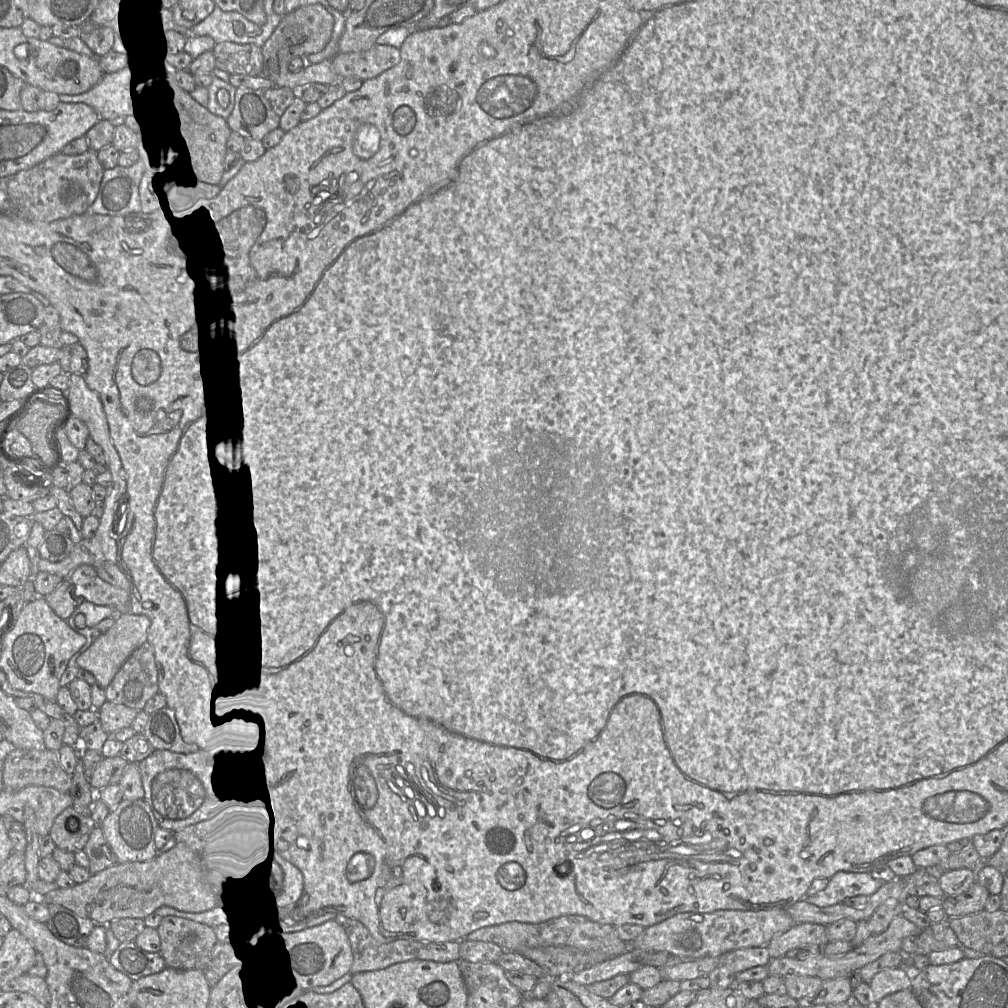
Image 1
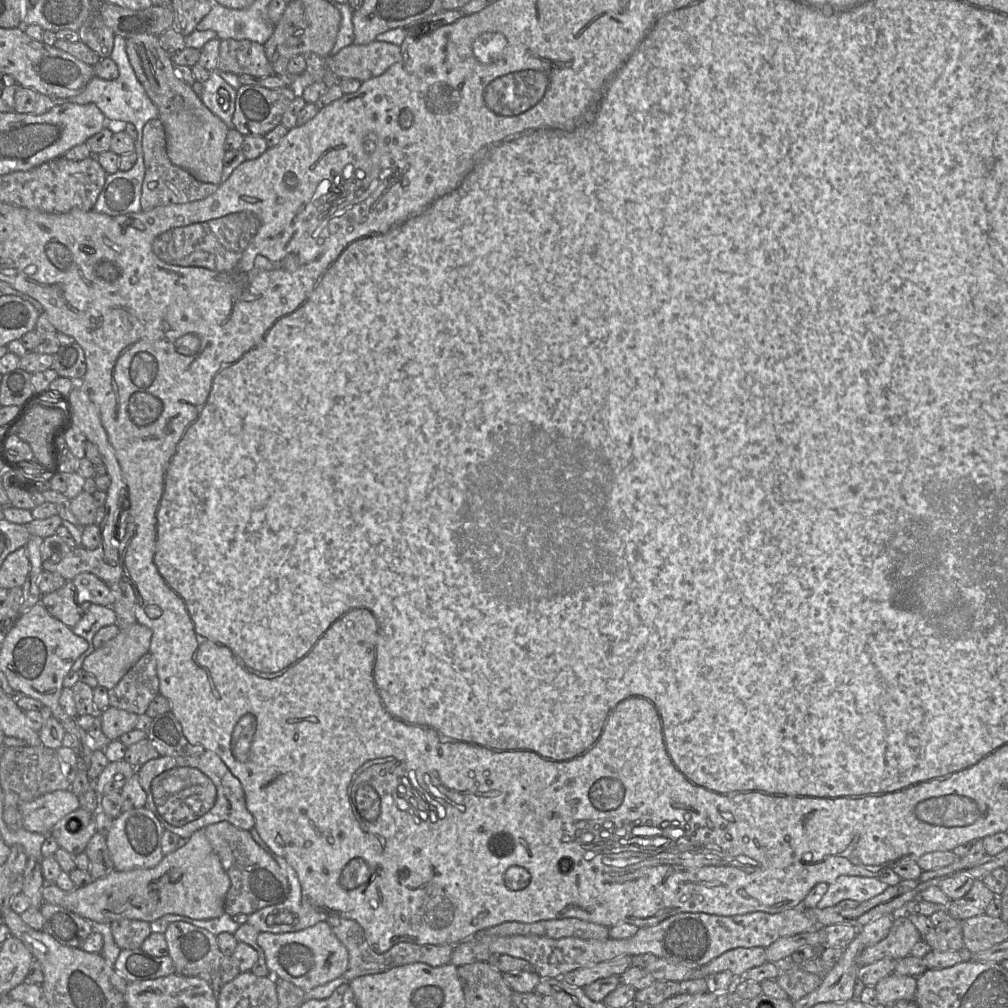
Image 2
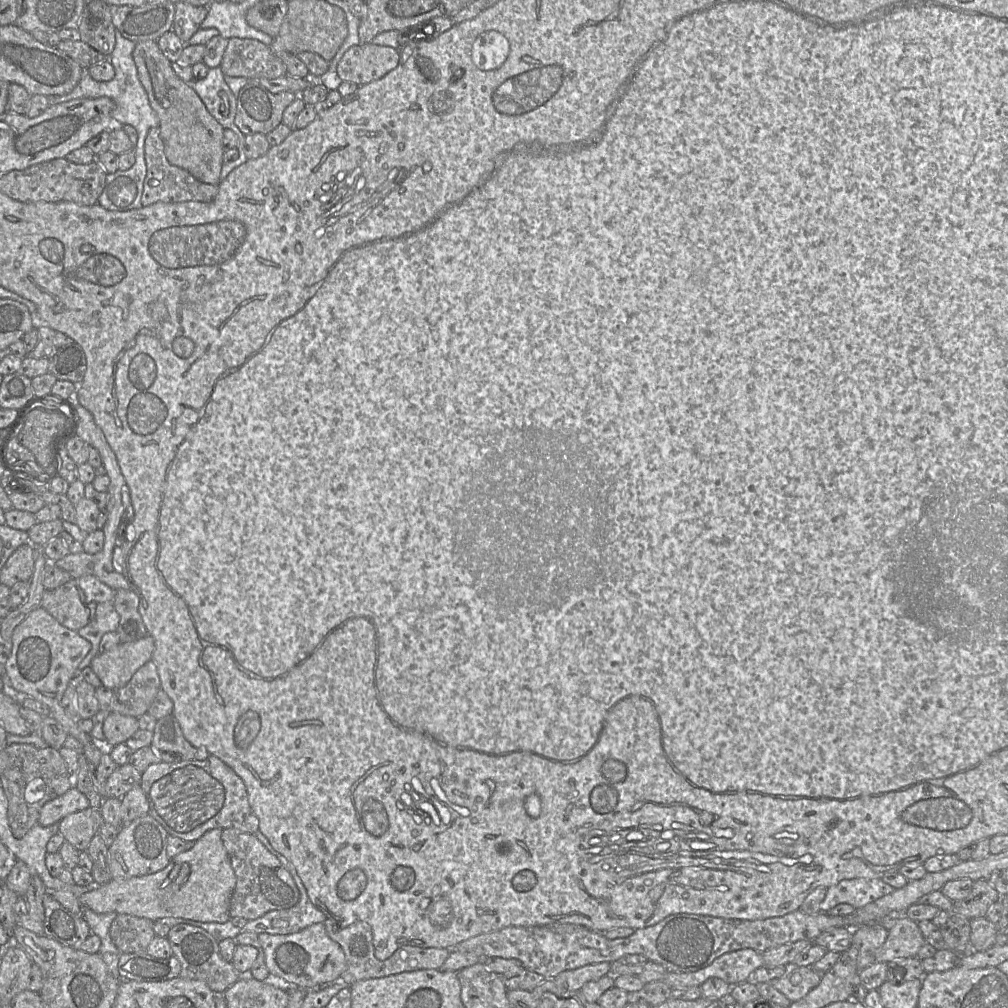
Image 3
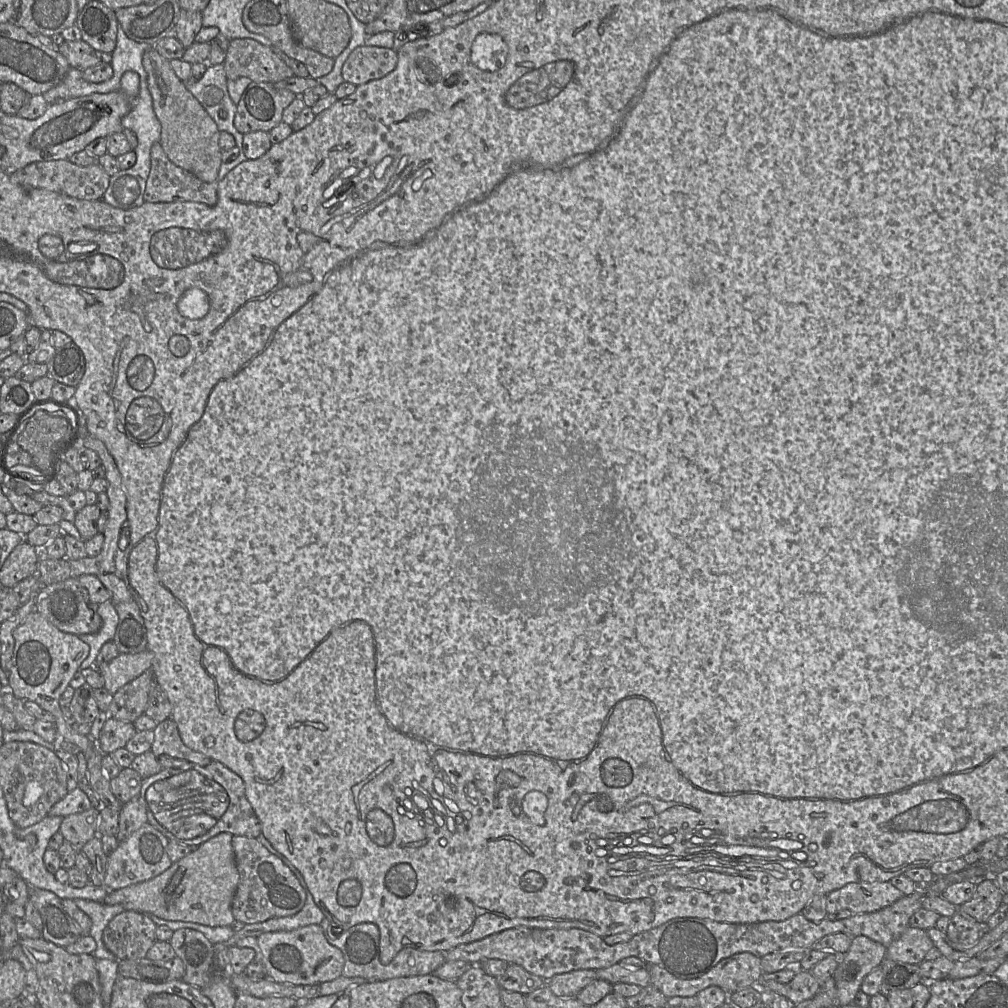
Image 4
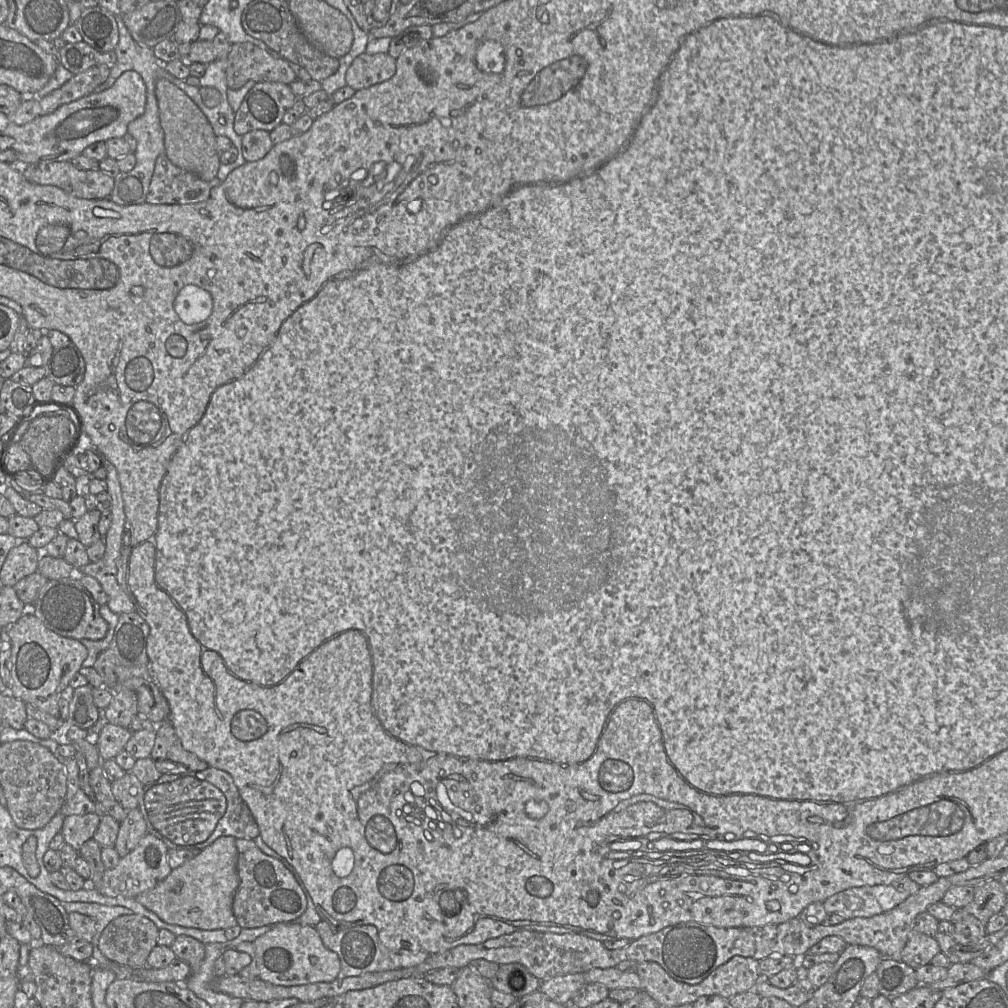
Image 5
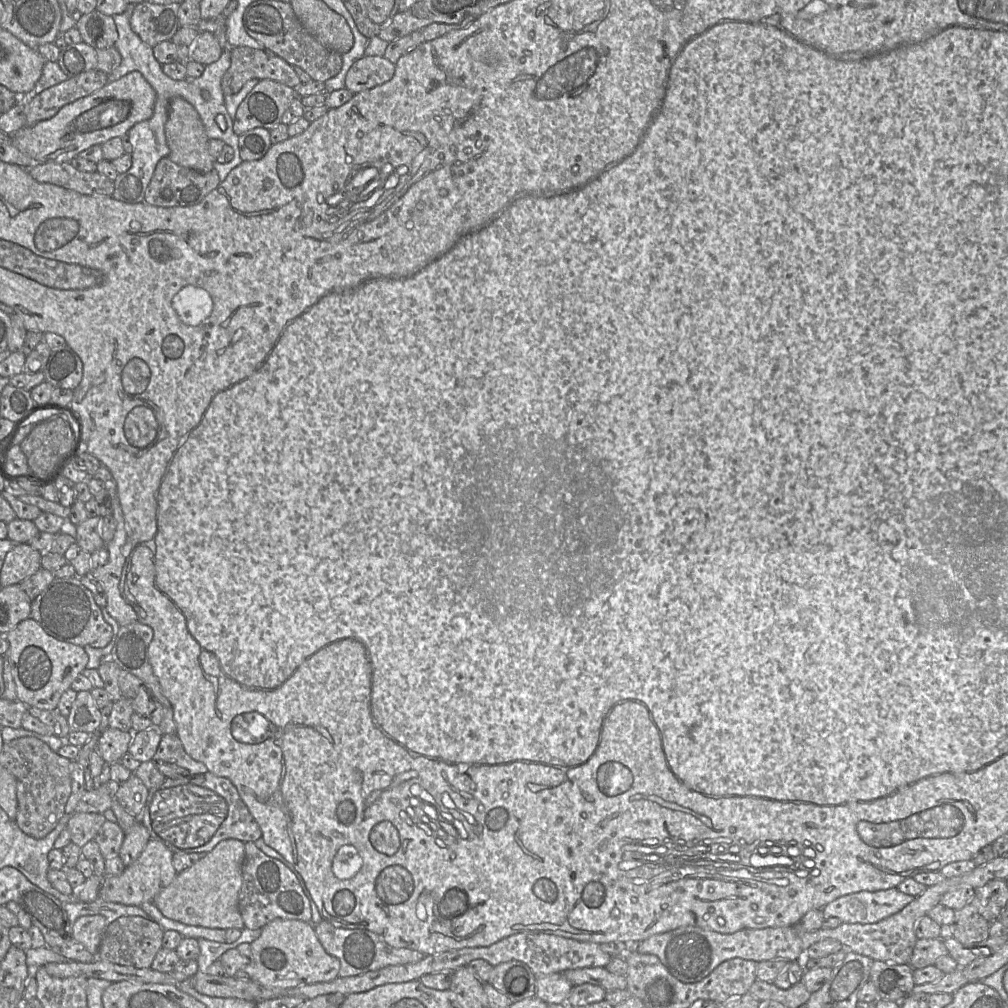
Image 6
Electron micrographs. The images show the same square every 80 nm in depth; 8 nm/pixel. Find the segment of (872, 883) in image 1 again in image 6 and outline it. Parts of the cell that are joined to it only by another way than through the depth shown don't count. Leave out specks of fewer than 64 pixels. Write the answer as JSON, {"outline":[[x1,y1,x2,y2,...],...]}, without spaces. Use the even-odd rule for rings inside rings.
{"outline":[[896,887,879,891,860,891,836,898,822,908,824,920,837,917,842,923,875,923,911,903,915,897]]}

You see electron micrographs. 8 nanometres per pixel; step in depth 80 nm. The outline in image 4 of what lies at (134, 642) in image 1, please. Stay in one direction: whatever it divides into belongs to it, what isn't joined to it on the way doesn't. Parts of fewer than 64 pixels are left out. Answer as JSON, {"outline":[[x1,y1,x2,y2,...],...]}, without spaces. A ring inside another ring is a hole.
{"outline":[[147,649,135,654,120,653,98,670,103,676,104,688,114,695,124,685,150,670,152,664,153,653]]}

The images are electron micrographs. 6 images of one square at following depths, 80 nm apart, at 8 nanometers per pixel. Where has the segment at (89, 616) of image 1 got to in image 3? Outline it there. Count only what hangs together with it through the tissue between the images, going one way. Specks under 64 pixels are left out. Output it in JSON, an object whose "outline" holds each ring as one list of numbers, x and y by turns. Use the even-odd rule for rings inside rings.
{"outline":[[113,602,97,603,95,618,77,632,91,643,91,649,80,662,77,670,90,667,91,661,99,653,102,636,111,631,116,631,119,625,119,614]]}

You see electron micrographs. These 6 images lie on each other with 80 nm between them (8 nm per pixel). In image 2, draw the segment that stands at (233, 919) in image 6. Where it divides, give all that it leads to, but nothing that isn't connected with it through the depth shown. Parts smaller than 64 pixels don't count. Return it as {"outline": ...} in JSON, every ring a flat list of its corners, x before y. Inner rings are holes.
{"outline":[[202,828,194,832,183,847,164,855,153,868,114,870,87,886,66,892,62,907,98,923,120,919,151,923,166,914,195,920,212,919,225,913,224,904,230,885,231,880]]}

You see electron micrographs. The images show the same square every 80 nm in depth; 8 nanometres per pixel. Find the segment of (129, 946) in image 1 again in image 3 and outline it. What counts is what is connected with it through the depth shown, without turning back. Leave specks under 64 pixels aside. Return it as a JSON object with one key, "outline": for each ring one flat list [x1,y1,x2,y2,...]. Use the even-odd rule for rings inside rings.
{"outline":[[146,952,122,953,118,972,121,980,161,982,179,977,181,964,174,955,168,959,159,959]]}

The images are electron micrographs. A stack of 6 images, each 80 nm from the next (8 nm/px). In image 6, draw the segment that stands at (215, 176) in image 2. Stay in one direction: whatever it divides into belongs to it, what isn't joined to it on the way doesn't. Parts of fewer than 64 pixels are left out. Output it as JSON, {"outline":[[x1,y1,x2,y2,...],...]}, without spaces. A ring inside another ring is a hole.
{"outline":[[173,97,168,103,165,135,174,163,207,173,214,169,215,159,209,153,209,138,196,109,185,99]]}

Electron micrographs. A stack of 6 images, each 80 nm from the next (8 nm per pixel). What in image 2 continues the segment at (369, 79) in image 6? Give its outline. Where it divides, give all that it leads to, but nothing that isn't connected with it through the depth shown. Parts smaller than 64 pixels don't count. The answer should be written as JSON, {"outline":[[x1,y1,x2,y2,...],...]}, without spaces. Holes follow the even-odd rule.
{"outline":[[374,40,367,45,351,44,325,58,326,68,337,79,361,82,383,74,401,57,400,45]]}

